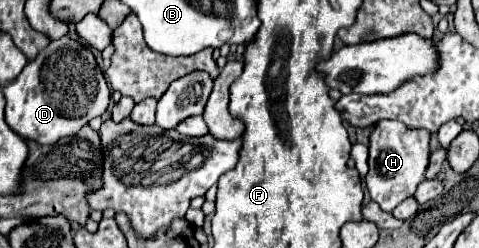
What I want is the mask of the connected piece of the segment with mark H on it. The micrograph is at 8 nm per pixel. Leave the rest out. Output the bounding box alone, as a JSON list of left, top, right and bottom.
[365,119,429,211]

